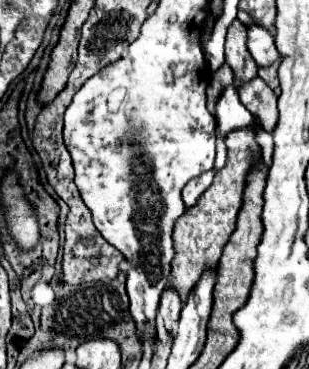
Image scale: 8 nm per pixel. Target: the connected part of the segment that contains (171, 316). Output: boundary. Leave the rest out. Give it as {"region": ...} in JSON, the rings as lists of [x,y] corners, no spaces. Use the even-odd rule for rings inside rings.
{"region":[[[165,289],[161,295],[161,303],[159,303],[159,315],[165,321],[167,331],[175,331],[175,323],[179,319],[179,311],[181,311],[181,299],[179,293],[175,293],[175,289]]]}

